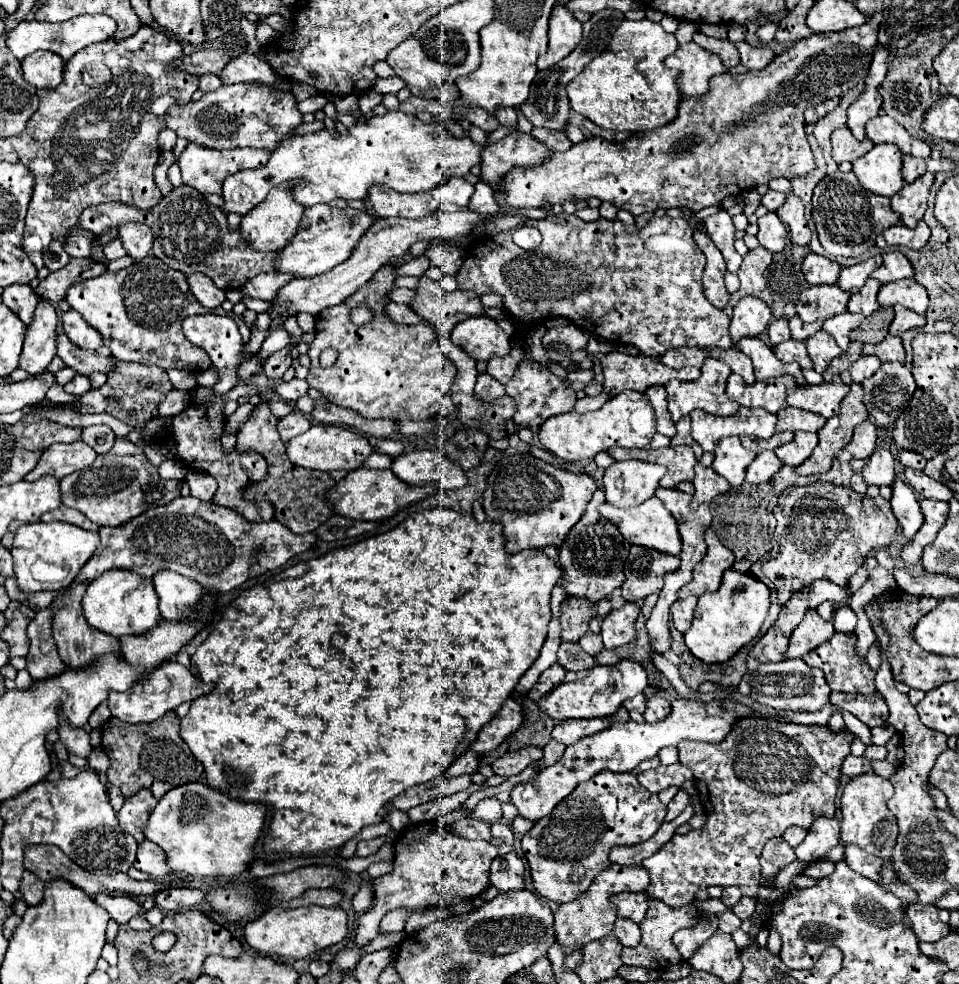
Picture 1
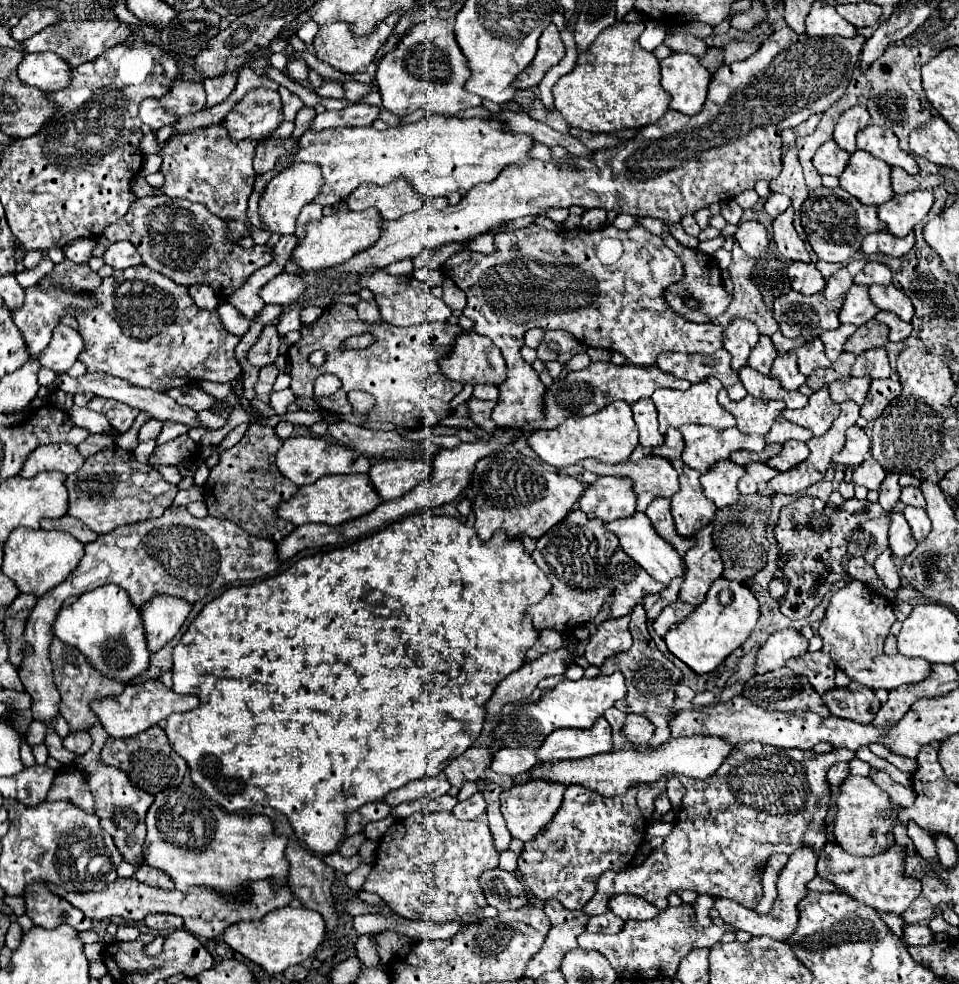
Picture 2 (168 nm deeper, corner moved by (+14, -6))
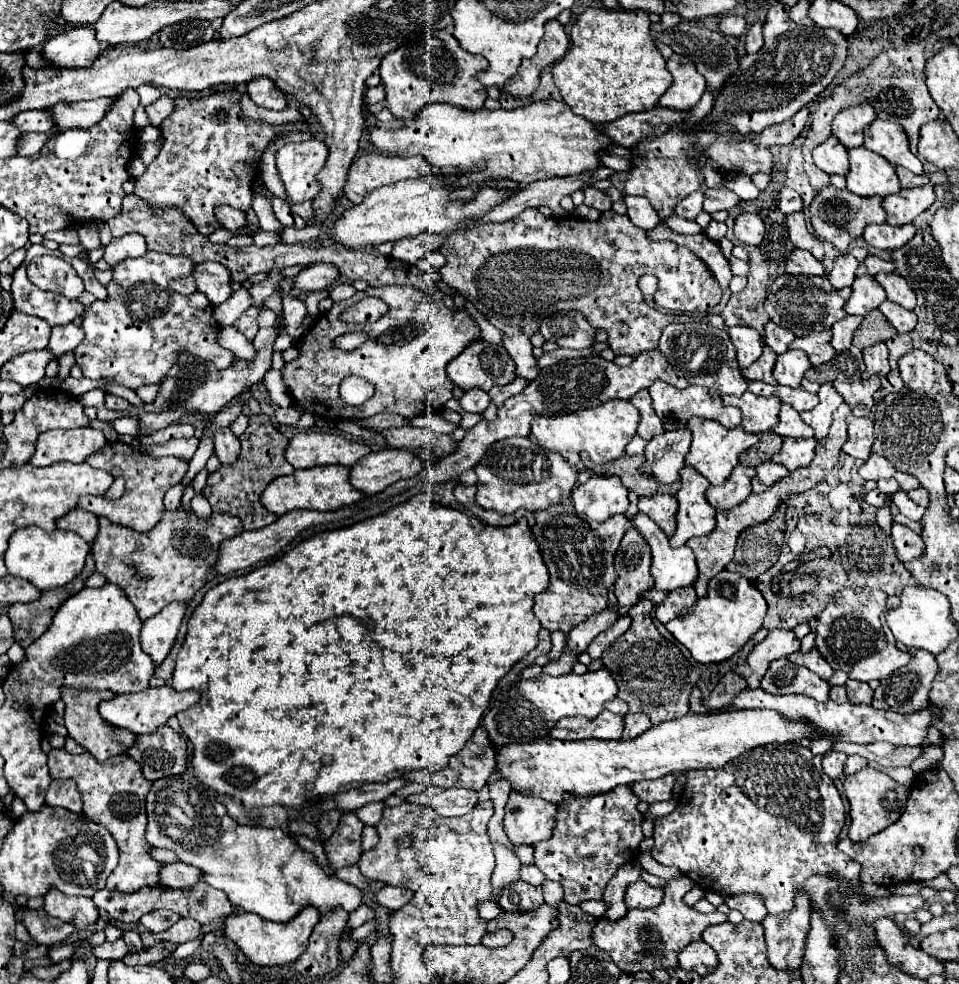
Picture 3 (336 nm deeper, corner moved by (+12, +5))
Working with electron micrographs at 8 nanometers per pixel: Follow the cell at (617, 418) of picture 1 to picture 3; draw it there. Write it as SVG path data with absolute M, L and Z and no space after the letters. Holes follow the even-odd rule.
M608 401L600 407L582 409L568 415L558 417L536 417L532 421L532 435L536 437L538 445L550 451L586 451L592 459L592 463L608 463L624 455L624 447L630 443L630 439L636 435L638 427L638 413L636 407L630 401Z

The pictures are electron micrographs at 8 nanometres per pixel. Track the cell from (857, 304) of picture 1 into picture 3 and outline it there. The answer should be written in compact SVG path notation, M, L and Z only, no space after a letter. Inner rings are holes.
M862 275L852 283L852 297L848 299L844 311L848 315L868 315L872 309L880 307L886 301L886 293L882 291L880 283L874 281L872 275Z

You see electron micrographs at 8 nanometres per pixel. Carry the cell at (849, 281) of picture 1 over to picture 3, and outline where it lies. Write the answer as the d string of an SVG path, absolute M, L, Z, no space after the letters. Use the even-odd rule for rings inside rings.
M848 251L848 253L842 253L836 261L834 261L834 269L830 271L828 279L834 287L842 289L842 287L850 287L852 281L856 279L856 269L858 269L860 261L858 257L854 255L854 251Z

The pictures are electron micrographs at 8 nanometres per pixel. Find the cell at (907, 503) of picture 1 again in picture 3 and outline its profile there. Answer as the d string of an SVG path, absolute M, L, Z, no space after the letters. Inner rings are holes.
M892 523L892 543L894 543L894 551L898 555L898 559L902 563L908 563L912 559L918 559L922 553L924 553L924 543L922 543L922 537L914 531L910 531L908 527L904 525L898 525L898 523Z

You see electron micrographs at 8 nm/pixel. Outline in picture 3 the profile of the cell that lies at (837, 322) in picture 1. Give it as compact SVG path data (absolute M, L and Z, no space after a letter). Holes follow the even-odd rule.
M848 315L846 319L842 319L840 323L836 323L832 327L832 347L840 353L840 351L846 351L850 345L852 345L852 337L854 337L854 331L858 329L858 325L862 323L862 317L854 317L854 315Z

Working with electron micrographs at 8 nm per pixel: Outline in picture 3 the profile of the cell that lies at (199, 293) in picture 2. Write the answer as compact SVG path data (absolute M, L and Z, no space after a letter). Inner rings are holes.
M214 261L198 263L194 269L194 279L196 279L198 291L204 293L214 305L226 301L234 293L230 271L220 263L214 263Z

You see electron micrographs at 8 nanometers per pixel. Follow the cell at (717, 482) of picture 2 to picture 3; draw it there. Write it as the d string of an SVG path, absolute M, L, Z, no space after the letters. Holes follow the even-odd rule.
M736 465L728 483L718 485L718 487L710 487L706 491L708 503L716 509L732 509L732 507L740 505L752 493L750 483L752 483L754 475L756 475L756 469Z

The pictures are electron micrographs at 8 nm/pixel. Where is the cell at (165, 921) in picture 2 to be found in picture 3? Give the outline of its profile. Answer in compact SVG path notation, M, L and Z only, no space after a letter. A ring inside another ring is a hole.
M152 911L152 913L144 915L144 917L140 919L140 923L142 923L148 931L152 931L152 933L162 933L162 931L170 929L178 919L180 919L180 917L178 917L176 913L172 913L172 911Z

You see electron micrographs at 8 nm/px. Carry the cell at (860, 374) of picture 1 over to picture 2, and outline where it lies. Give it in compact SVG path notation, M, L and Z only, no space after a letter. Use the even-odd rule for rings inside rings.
M850 376L850 378L844 378L842 384L846 388L848 398L854 400L858 406L862 406L864 404L864 398L866 398L866 392L868 392L868 386L870 386L870 378Z

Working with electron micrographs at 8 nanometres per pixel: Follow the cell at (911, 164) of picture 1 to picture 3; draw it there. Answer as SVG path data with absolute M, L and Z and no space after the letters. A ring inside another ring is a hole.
M896 167L896 173L898 173L898 179L900 179L902 187L918 187L918 185L930 183L930 179L926 175L914 175L904 167Z

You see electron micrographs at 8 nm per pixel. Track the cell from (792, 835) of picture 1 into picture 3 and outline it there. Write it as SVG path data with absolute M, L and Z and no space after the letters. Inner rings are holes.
M756 895L724 897L724 901L730 909L738 909L744 915L744 919L748 919L748 921L762 921L766 917L766 907L764 907L762 899L758 899Z

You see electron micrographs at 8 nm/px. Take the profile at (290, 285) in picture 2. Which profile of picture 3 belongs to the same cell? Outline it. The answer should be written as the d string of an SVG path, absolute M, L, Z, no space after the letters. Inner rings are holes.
M314 263L296 275L294 287L312 293L312 291L330 289L338 279L340 279L340 271L336 271L332 263Z

